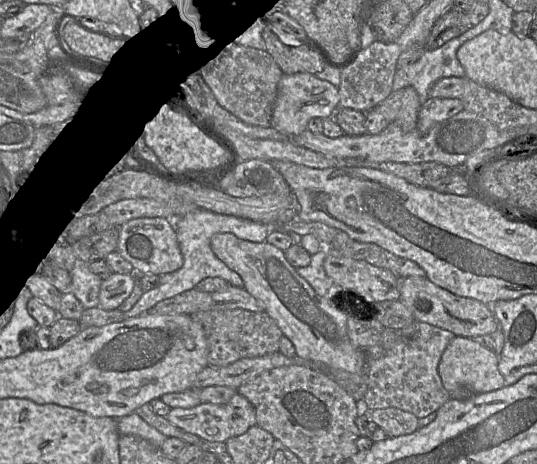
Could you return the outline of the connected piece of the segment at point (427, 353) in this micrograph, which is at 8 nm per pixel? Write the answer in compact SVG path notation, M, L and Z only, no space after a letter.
M415 321L398 332L401 338L390 350L376 360L368 361L364 400L370 411L394 407L410 412L419 419L425 418L452 398L443 386L440 364L446 348L456 335L421 321Z

